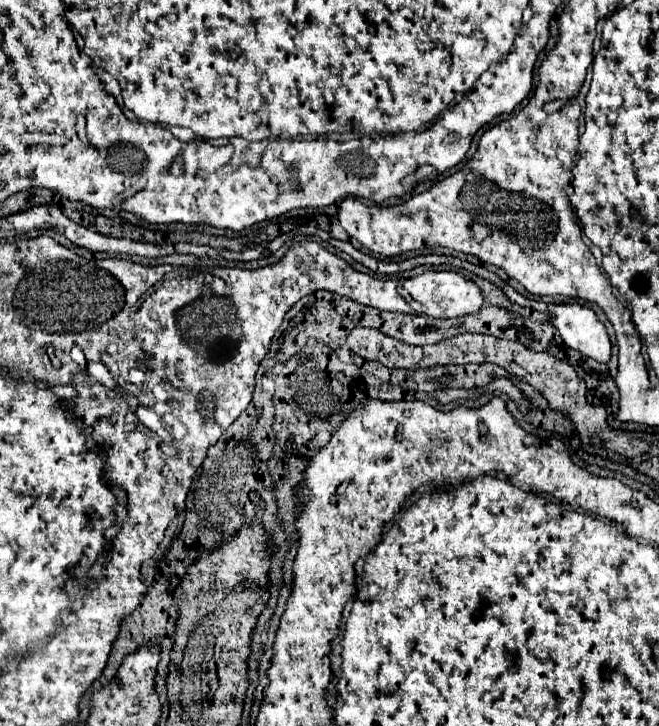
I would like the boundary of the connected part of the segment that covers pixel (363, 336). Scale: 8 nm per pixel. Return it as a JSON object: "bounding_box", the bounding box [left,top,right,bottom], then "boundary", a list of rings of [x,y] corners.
{"bounding_box":[347,328,395,368],"boundary":[[[353,328],[347,334],[347,346],[353,354],[381,362],[387,368],[395,368],[395,340],[387,338],[381,330]]]}

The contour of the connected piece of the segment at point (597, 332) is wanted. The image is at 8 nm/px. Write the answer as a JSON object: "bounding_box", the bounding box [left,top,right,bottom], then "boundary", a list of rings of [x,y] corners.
{"bounding_box":[549,304,611,362],"boundary":[[[549,304],[551,322],[565,344],[597,362],[609,362],[611,340],[597,314],[583,304]]]}

